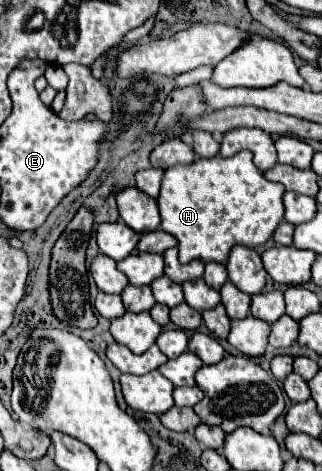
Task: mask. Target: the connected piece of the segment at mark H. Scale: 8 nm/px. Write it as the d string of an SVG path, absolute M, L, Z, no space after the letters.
M248 150L232 158L198 158L188 166L172 166L164 172L158 196L162 230L178 240L178 260L226 262L232 246L260 246L272 238L276 226L284 218L282 184L268 182L253 164Z

